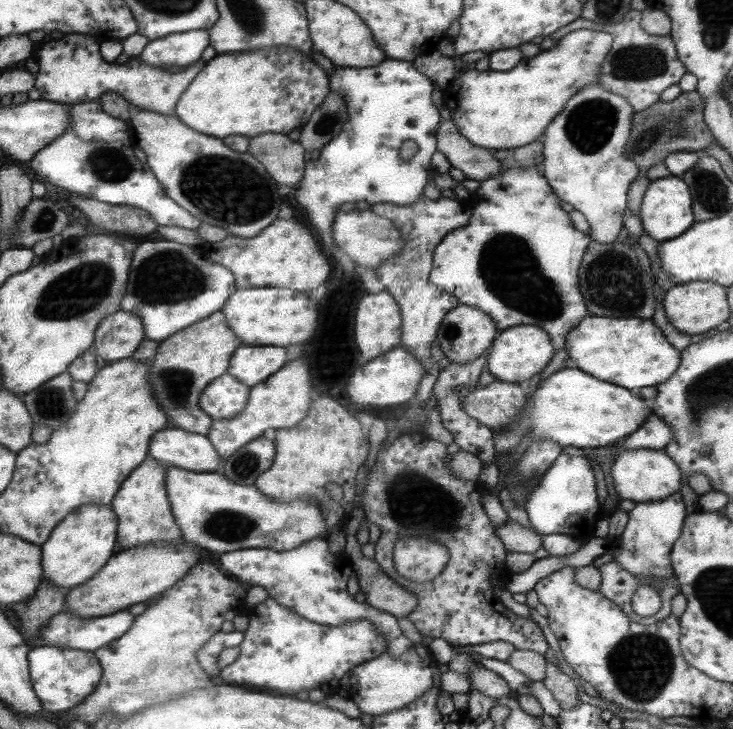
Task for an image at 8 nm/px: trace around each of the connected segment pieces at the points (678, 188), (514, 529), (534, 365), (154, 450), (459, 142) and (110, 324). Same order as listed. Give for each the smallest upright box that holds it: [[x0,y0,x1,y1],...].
[[640,175,695,243],[495,519,543,554],[487,325,555,382],[150,426,224,472],[438,120,503,181],[94,310,146,361]]

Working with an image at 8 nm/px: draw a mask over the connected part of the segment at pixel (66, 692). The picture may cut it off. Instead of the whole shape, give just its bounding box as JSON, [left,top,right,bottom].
[30,646,103,712]

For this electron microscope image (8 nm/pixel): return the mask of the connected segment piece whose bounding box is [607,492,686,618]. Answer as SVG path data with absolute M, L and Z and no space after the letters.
M680 492L663 501L636 503L628 512L629 520L620 538L611 538L607 552L614 555L612 562L618 562L625 570L639 580L638 589L632 597L635 614L644 618L652 617L662 609L662 596L653 586L653 580L670 580L672 570L671 551L679 541L680 530L686 518L684 502Z

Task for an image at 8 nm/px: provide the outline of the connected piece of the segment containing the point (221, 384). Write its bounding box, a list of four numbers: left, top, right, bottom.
[202,374,251,420]

